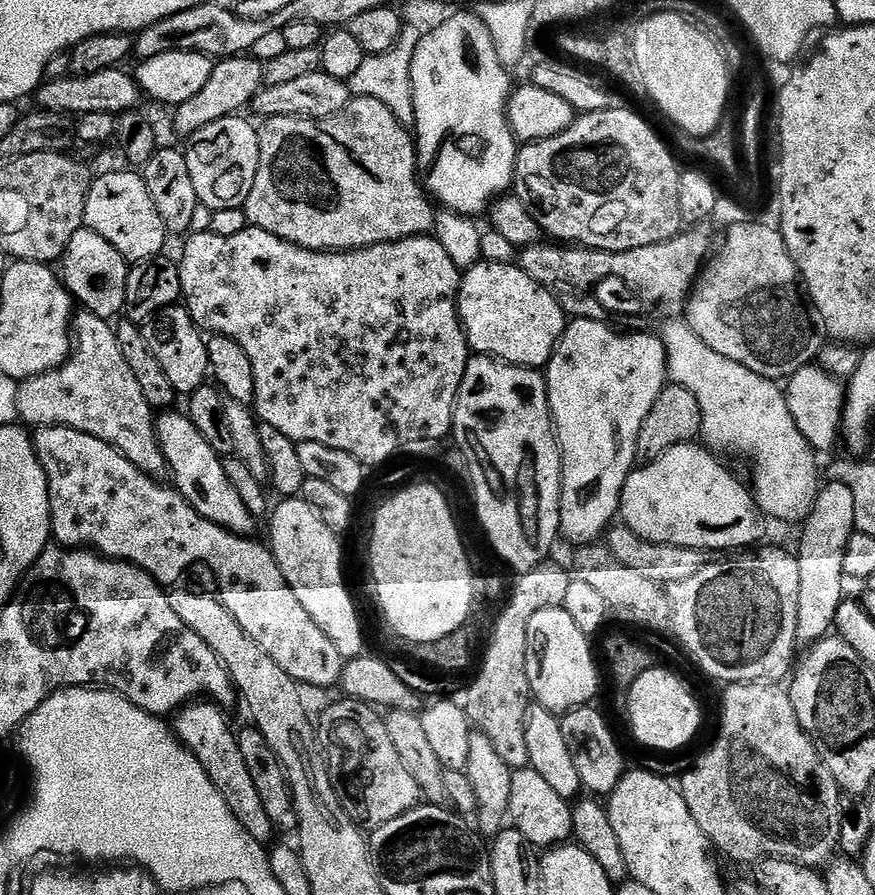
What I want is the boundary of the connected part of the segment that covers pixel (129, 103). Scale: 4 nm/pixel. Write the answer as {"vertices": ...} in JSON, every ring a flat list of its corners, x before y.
{"vertices":[[123,67,102,70,89,76,62,77,58,81,41,83,34,93,35,107,42,112,58,112,69,118,79,118,82,114,106,114,118,117,124,112,135,112,141,107,142,93,136,77]]}

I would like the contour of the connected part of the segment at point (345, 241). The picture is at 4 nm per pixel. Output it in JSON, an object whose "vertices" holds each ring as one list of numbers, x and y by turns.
{"vertices":[[357,96,349,99,342,111,321,120,309,120,302,116,270,116,259,125,258,131,260,134,258,174,254,178,254,186,243,206,245,218,251,227,261,228,266,230,266,234,274,234,294,246,315,252,357,252,360,248,389,244,411,236,426,236,435,229,437,209,418,175,416,142,413,133,404,128,402,122,398,122,398,118,394,118,394,114,390,114,390,110,386,110,386,106,382,106,382,102,378,102,378,98]]}

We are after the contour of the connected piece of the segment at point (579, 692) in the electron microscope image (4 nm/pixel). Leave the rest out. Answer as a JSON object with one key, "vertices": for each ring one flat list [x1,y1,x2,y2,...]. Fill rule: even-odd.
{"vertices":[[561,606,538,610,534,618,530,618,530,626,526,630,526,674,532,691,531,699,540,704,546,710,557,714,573,712,576,708,582,708,593,703,596,691,600,688,600,676,596,673,596,660,592,657,593,641,578,625,571,620,570,614]]}

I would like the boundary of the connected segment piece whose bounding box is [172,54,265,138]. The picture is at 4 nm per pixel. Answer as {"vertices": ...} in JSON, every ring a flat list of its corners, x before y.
{"vertices":[[248,54,221,59,219,62,213,63,210,82,206,82,206,86,202,86,202,90,198,90,198,94,194,94,194,98,186,98,186,102,175,105,176,117,173,118,172,124,181,138,192,136,198,130,210,126,210,122,218,122,227,116,243,113,245,111,243,108,247,109,251,105,252,99,259,94,263,87,265,87,264,64,261,61]]}

